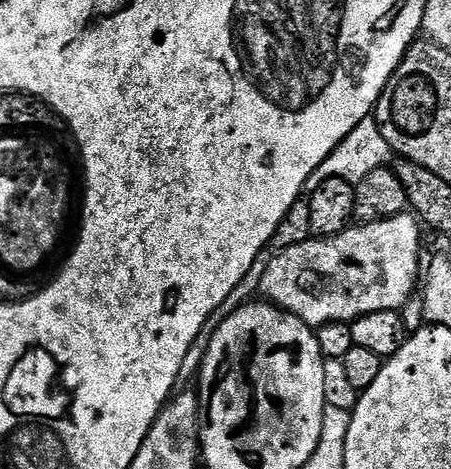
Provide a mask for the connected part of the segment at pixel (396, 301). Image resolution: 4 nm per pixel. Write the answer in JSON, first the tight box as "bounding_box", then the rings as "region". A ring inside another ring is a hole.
{"bounding_box":[258,214,421,326],"region":[[[404,214],[372,224],[356,223],[336,236],[312,238],[301,246],[289,246],[285,251],[272,255],[258,291],[266,303],[282,308],[284,312],[292,312],[312,326],[330,324],[332,320],[352,322],[371,312],[399,312],[406,300],[412,299],[414,292],[411,291],[421,280],[419,228],[420,221],[414,215]]]}

